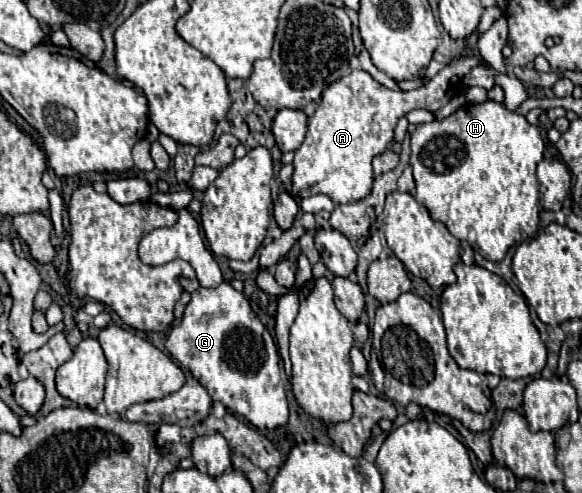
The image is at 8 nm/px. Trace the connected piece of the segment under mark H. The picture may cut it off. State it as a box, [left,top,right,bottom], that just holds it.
[411,101,544,261]

